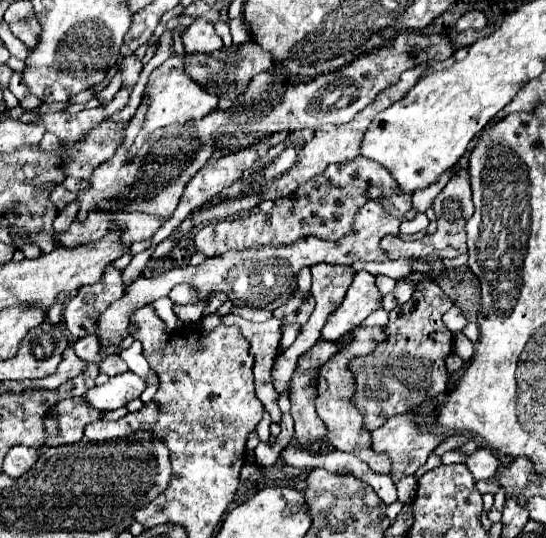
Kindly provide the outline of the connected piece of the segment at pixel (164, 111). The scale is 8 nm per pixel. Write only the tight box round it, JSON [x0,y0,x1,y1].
[127,56,217,160]

